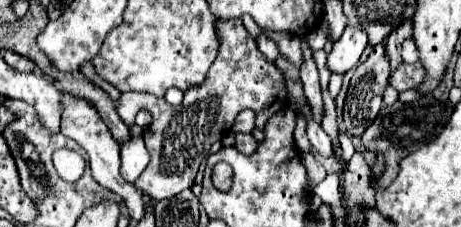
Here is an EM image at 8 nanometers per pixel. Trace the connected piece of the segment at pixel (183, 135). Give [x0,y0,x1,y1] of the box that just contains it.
[116,19,288,201]

